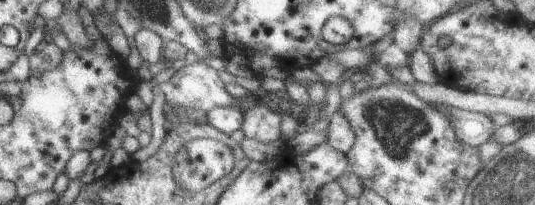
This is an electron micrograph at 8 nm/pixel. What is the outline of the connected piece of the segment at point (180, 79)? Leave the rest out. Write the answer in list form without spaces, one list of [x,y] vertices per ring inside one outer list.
[[[201,61],[184,64],[169,81],[157,86],[166,96],[167,109],[203,109],[238,106],[239,98],[231,96],[217,71]]]

